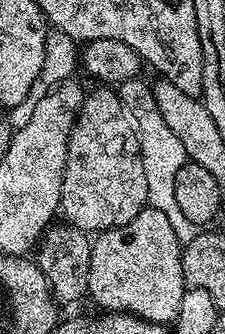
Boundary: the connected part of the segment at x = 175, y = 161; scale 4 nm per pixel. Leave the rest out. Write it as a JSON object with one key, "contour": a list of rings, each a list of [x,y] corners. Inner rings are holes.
{"contour":[[[142,76],[129,79],[117,87],[121,103],[129,111],[131,120],[135,123],[135,130],[139,133],[139,154],[141,163],[145,167],[145,187],[147,188],[147,205],[152,209],[161,211],[165,219],[169,219],[173,231],[177,231],[177,239],[181,243],[192,241],[201,232],[200,226],[194,225],[181,212],[181,206],[177,204],[177,171],[187,164],[189,158],[185,147],[181,147],[181,139],[173,135],[169,123],[161,117],[161,111],[157,111],[157,103],[151,94],[151,85],[143,82]]]}

